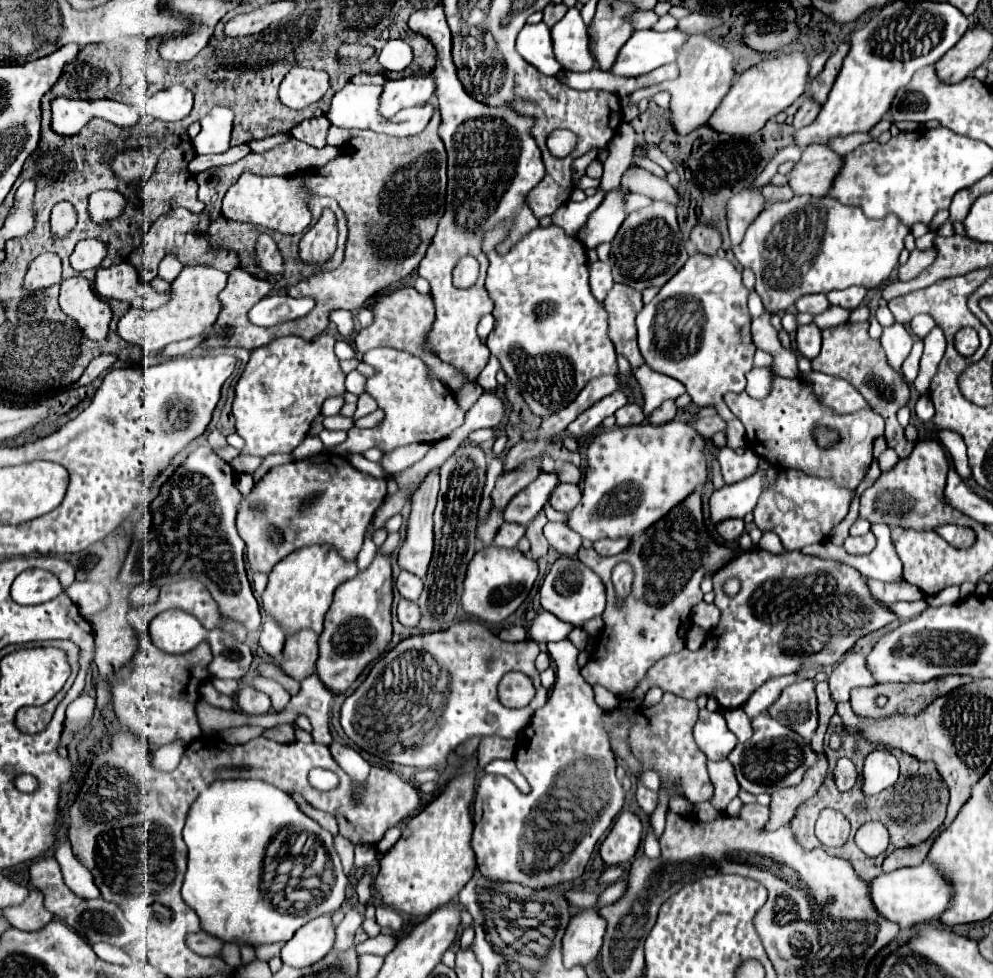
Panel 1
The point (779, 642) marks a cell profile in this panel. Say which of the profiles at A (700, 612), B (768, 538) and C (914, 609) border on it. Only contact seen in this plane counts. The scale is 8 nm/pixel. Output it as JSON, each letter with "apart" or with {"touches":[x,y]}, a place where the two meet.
{"A":{"touches":[719,616]},"B":{"touches":[771,552]},"C":{"touches":[887,609]}}

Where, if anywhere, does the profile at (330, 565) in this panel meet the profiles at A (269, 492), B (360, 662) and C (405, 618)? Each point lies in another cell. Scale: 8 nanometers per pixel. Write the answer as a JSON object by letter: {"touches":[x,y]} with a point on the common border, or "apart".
{"A":{"touches":[314,544]},"B":{"touches":[332,600]},"C":"apart"}

